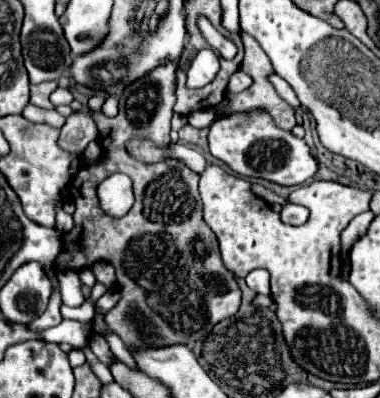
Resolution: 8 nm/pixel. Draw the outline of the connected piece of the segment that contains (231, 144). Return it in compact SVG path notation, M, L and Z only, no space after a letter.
M262 108L216 120L208 132L208 146L214 158L246 178L264 178L282 186L294 186L304 184L318 172L318 160L312 156L308 144L292 132L278 128L272 116Z

